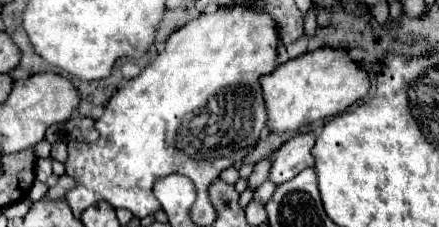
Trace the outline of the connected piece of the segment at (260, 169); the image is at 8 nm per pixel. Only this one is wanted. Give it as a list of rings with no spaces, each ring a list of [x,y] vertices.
[[[263,158],[255,164],[253,174],[249,176],[249,188],[259,188],[267,178],[269,178],[269,168],[271,168],[271,158]]]

